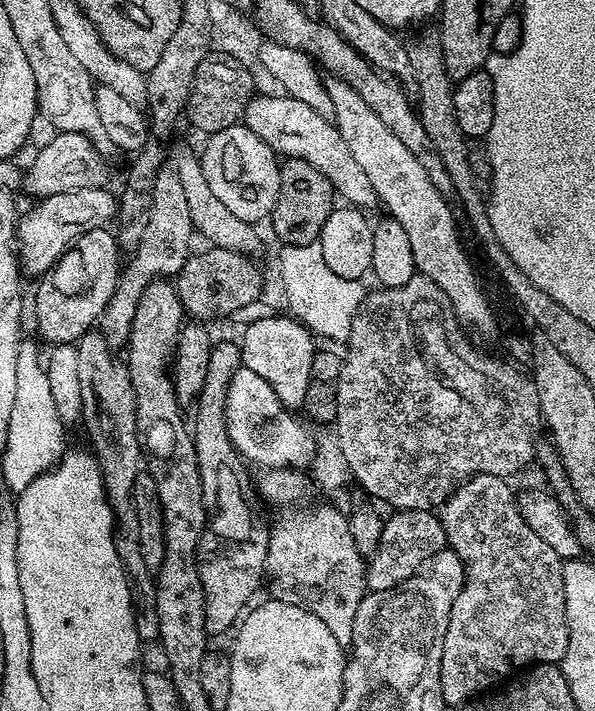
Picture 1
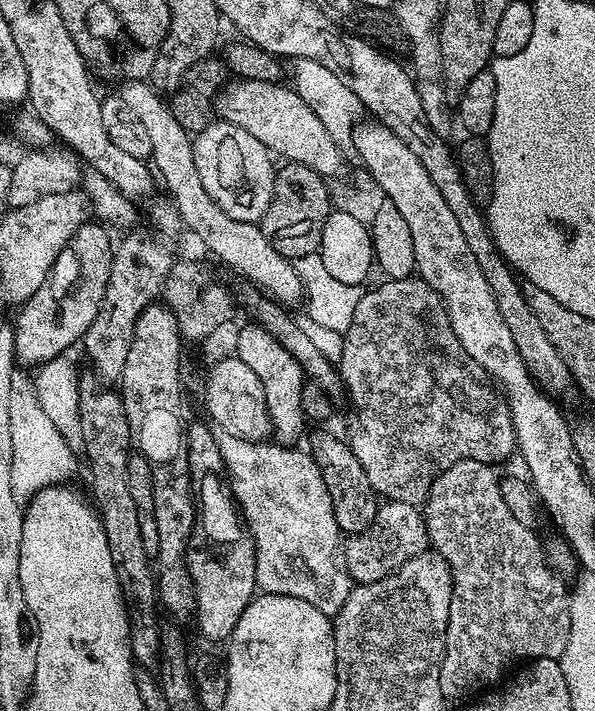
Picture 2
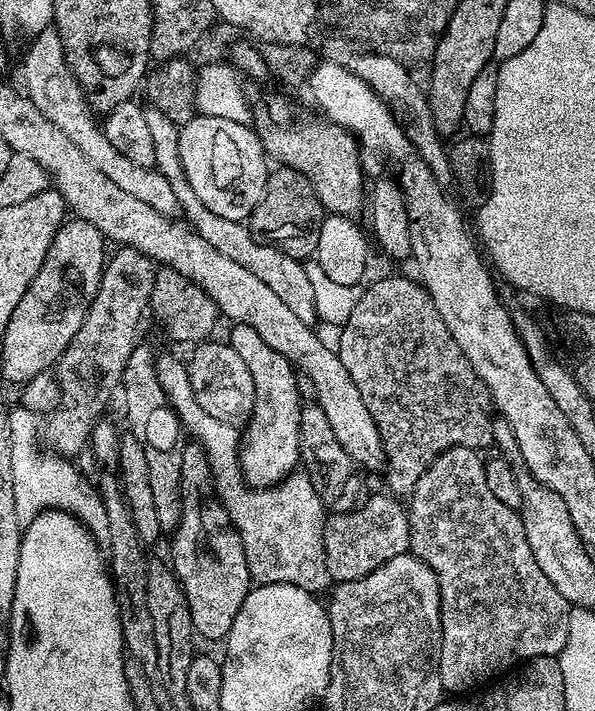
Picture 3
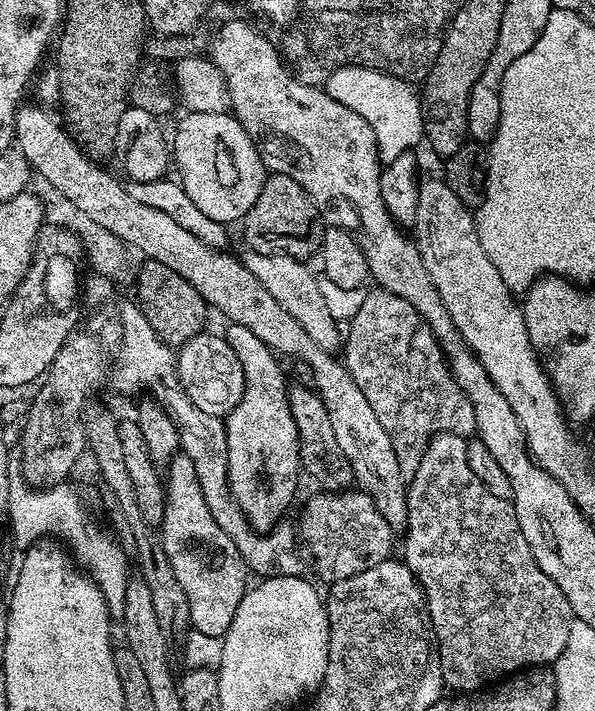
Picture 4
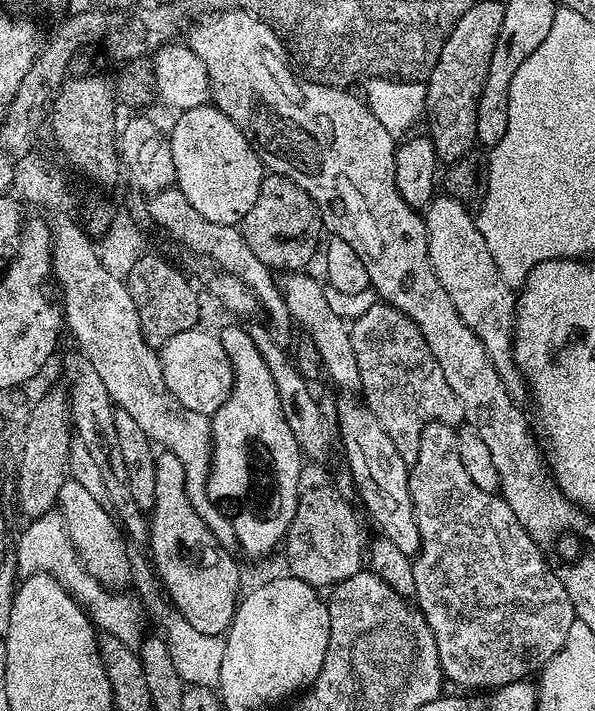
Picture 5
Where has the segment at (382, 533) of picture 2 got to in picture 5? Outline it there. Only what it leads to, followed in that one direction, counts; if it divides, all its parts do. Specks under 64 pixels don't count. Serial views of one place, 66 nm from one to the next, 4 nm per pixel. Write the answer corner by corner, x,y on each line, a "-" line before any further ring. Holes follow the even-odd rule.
335,487
308,488
300,493
294,518
282,544
288,559
287,571
317,590
328,590
346,578
358,574
366,564
364,528
356,521
351,499
345,498
-
325,588
325,589
324,589

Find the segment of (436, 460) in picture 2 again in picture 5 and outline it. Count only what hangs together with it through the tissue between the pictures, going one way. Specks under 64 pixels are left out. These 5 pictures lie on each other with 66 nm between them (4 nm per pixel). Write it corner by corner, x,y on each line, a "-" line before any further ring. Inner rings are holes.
378,302
366,310
364,316
357,316
351,325
354,354
358,358
358,374
362,399
369,410
382,422
382,430
390,434
390,442
398,446
398,454
406,461
413,461
418,454
418,442
422,438
422,430
430,422
437,420
443,424
459,425
464,420
462,402
450,390
450,382
446,382
446,374
442,374
442,366
434,358
428,343
422,338
422,330
409,316
404,316
393,304

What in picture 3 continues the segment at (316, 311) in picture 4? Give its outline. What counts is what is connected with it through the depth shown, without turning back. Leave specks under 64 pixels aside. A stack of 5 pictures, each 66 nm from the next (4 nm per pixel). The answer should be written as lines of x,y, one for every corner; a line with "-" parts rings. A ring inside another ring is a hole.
148,106
144,108
144,113
146,122
150,125
150,134
154,137
155,171
160,172
162,178
166,178
166,182
170,182
170,187
178,197
183,217
191,229
210,242
210,245
214,246
219,253
226,254
231,261
241,263
255,277
266,282
266,285
270,286
270,289
274,290
274,293
278,294
291,310
294,310
296,317
302,318
302,322
311,326
315,325
318,317
314,300
314,286
310,272
300,265
303,263
297,257
286,254
274,246
260,243
253,236
251,227
247,223
222,218
218,214
214,214
214,210
206,210
206,206
202,206
202,198
198,198
198,194
194,194
194,189
186,180
186,174
182,168
180,128
174,122
170,122
170,118
166,118
166,114
162,114
162,110

